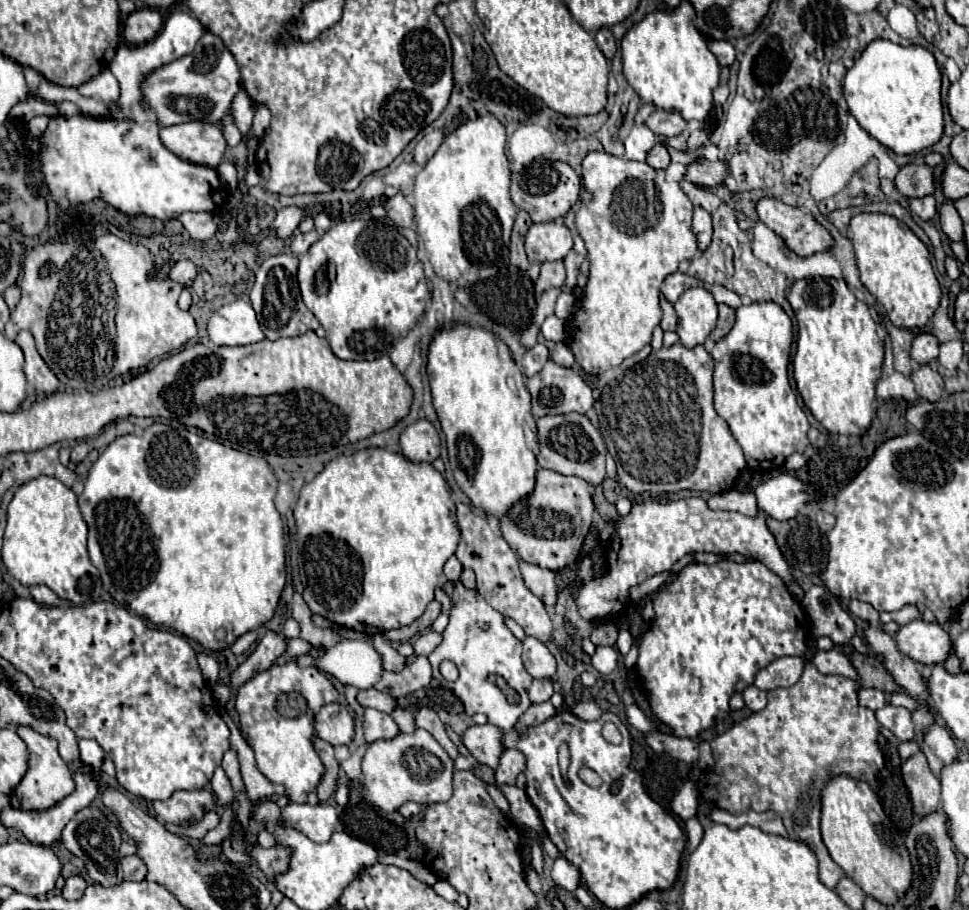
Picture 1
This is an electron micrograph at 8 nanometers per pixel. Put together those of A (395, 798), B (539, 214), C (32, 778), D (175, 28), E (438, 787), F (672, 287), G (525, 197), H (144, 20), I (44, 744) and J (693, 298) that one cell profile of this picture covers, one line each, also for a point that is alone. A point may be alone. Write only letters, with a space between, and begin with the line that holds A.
A E
B G
C I
D
F
H
J

